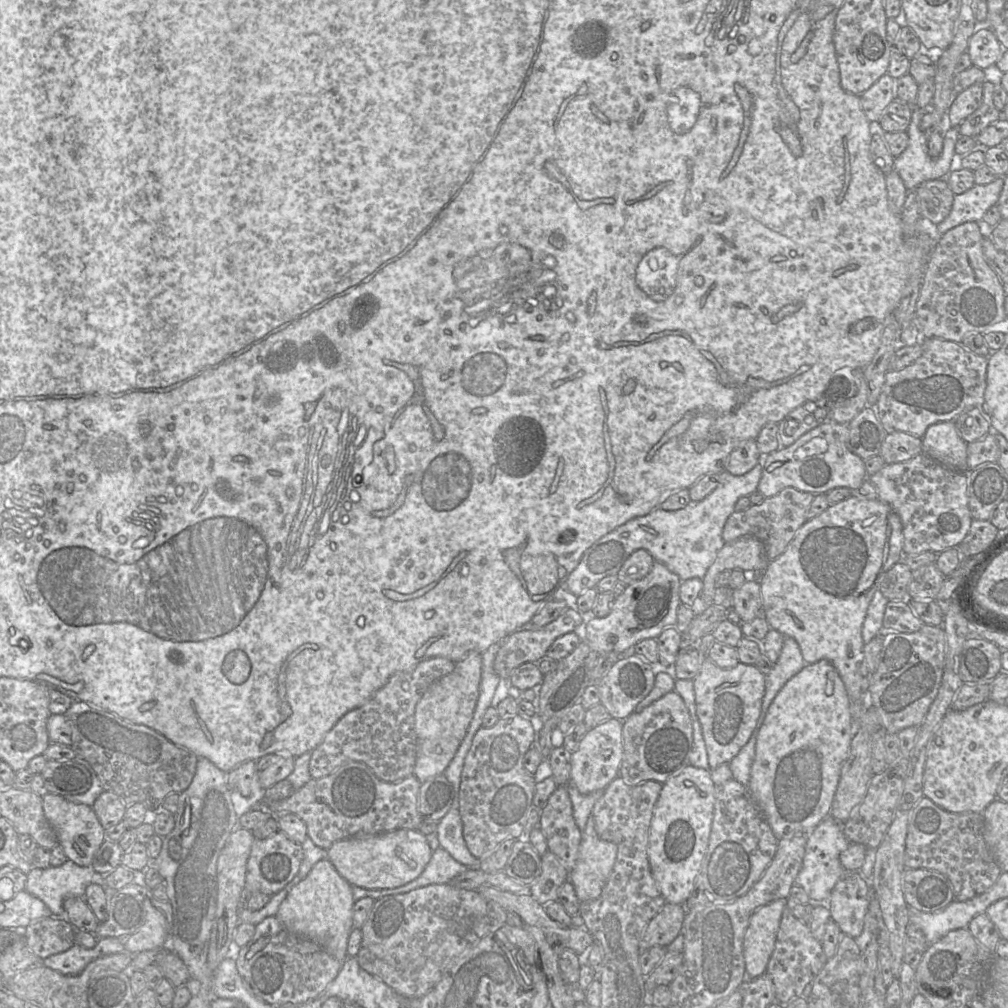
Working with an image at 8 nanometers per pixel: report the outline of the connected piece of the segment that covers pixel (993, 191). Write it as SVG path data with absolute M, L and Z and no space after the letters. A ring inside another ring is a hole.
M998 177L989 184L975 184L966 192L955 195L949 215L937 226L939 234L942 236L965 222L981 222L986 211L997 204L1003 183L1003 177Z

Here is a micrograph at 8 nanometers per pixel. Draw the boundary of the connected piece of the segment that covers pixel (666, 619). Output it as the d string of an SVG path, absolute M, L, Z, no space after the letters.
M654 562L650 572L641 580L629 584L615 599L610 613L601 618L585 621L584 640L596 652L627 653L644 639L656 639L667 627L675 627L681 579L664 564Z

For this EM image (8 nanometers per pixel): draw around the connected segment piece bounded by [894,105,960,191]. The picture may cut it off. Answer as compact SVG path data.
M934 105L920 109L916 108L916 106L912 107L911 121L906 131L909 136L908 146L894 159L894 170L901 177L908 191L915 190L920 183L926 180L945 179L948 173L955 167L959 158L955 151L955 146L960 133L958 127L953 126L950 126L944 134L941 154L938 157L931 157L929 155L926 134L920 127L922 117L927 112L934 112Z

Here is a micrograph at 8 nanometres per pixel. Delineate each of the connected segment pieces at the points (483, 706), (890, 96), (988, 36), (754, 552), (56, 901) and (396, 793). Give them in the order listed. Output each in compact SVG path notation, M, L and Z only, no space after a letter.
M499 643L491 645L484 653L482 657L482 685L483 692L479 702L479 706L476 710L474 720L472 722L471 728L467 735L473 735L476 733L482 724L482 719L485 711L492 704L492 699L495 694L496 687L500 682L500 677L494 670L494 660L495 656L499 650Z
M886 73L859 96L861 107L871 123L879 123L885 108L896 98L895 80Z
M977 29L970 37L967 52L973 65L988 69L995 67L1004 49L990 29Z
M743 536L733 542L725 543L702 579L703 600L707 606L713 605L716 578L721 572L725 570L764 572L769 563L764 544L753 536Z
M68 859L58 867L32 868L27 874L25 891L40 899L53 917L64 917L63 901L69 897L84 897L90 884L108 889L104 876L91 865L79 866Z
M351 761L340 766L331 774L325 777L318 778L318 779L311 778L305 785L303 785L301 788L296 790L291 796L283 800L278 800L273 802L267 802L265 800L262 800L262 802L266 803L268 809L271 810L273 813L292 813L297 815L306 824L307 834L309 838L312 840L312 842L320 848L328 849L331 847L331 845L334 842L338 840L342 840L342 839L353 837L360 834L378 834L378 833L396 830L396 829L418 830L418 827L422 822L422 818L417 810L417 802L418 802L420 786L421 786L421 783L414 775L410 775L398 782L385 782L380 780L365 763L358 762L358 761Z

